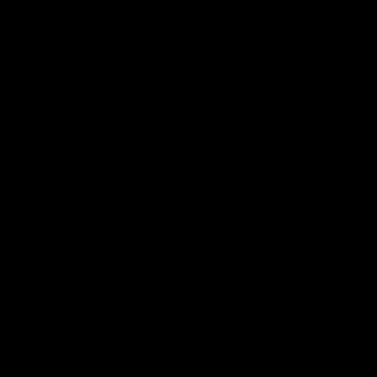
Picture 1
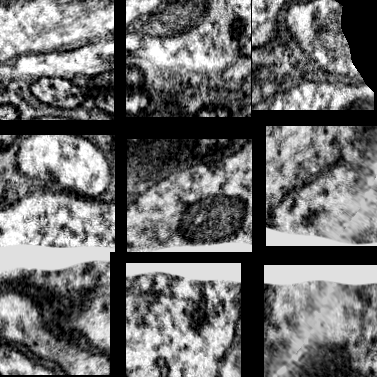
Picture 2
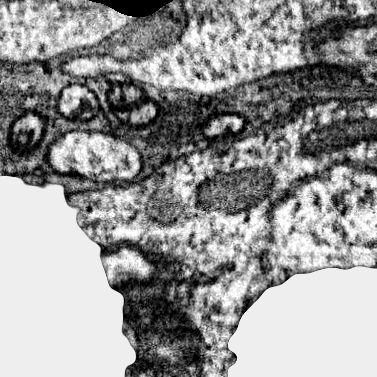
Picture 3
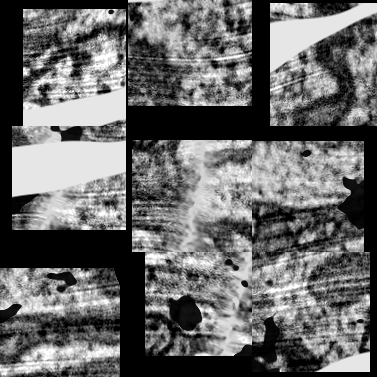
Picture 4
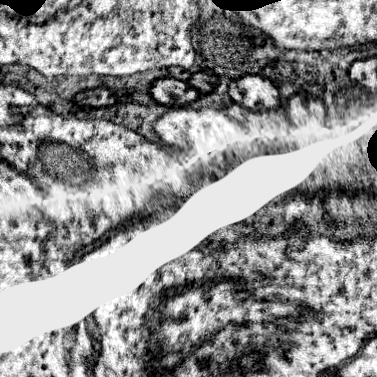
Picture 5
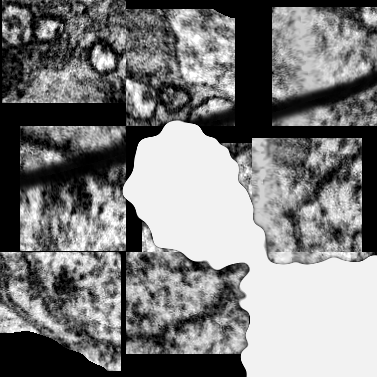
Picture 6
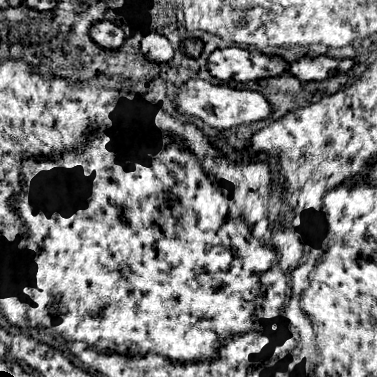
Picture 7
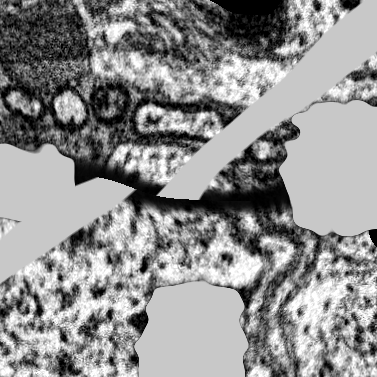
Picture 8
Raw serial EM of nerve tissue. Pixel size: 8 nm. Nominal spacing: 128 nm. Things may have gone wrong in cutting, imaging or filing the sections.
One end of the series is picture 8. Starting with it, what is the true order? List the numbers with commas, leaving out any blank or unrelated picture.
8, 7, 6, 5, 4, 3, 2

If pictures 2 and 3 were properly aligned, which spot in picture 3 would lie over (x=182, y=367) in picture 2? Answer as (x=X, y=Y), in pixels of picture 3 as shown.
(x=189, y=324)

